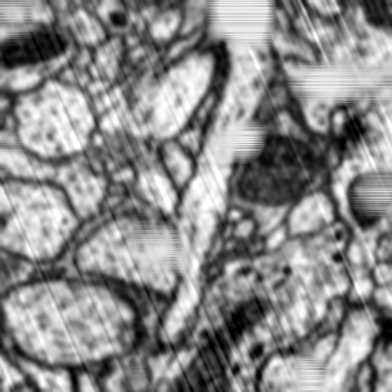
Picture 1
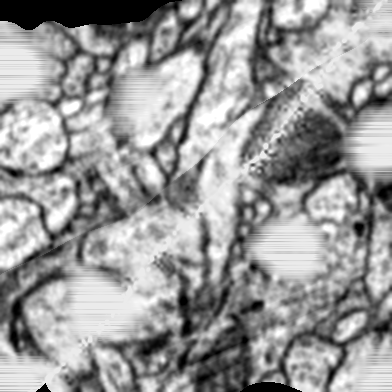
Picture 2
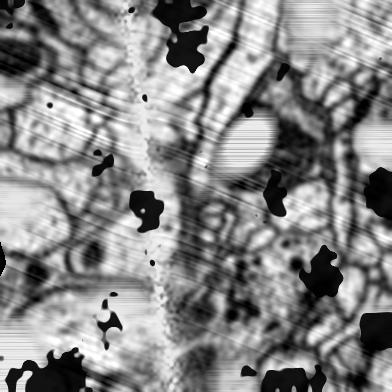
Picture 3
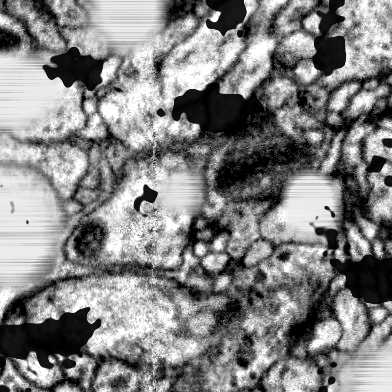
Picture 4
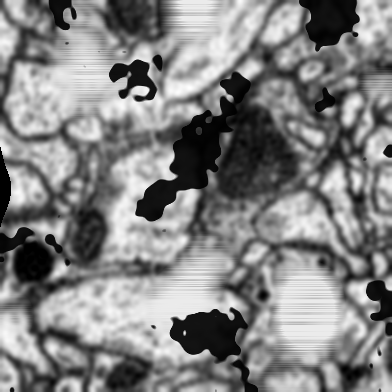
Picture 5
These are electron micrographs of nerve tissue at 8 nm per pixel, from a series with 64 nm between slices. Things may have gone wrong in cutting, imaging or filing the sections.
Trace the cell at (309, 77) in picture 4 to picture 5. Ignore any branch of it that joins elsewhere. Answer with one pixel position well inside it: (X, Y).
(310, 70)

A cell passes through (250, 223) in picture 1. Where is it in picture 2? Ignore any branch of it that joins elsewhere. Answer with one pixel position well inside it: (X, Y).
(263, 209)

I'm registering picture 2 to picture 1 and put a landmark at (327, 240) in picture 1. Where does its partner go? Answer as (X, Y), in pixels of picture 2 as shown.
(351, 221)

